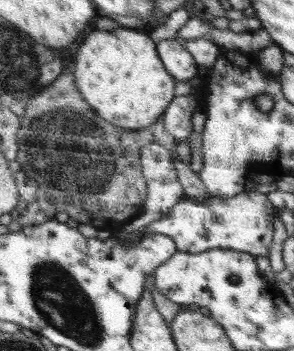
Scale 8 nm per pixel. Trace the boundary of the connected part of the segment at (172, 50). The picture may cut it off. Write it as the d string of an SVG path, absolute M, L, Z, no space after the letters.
M177 37L160 40L157 42L157 48L164 67L174 80L189 82L199 77L199 65L195 57L177 41Z

